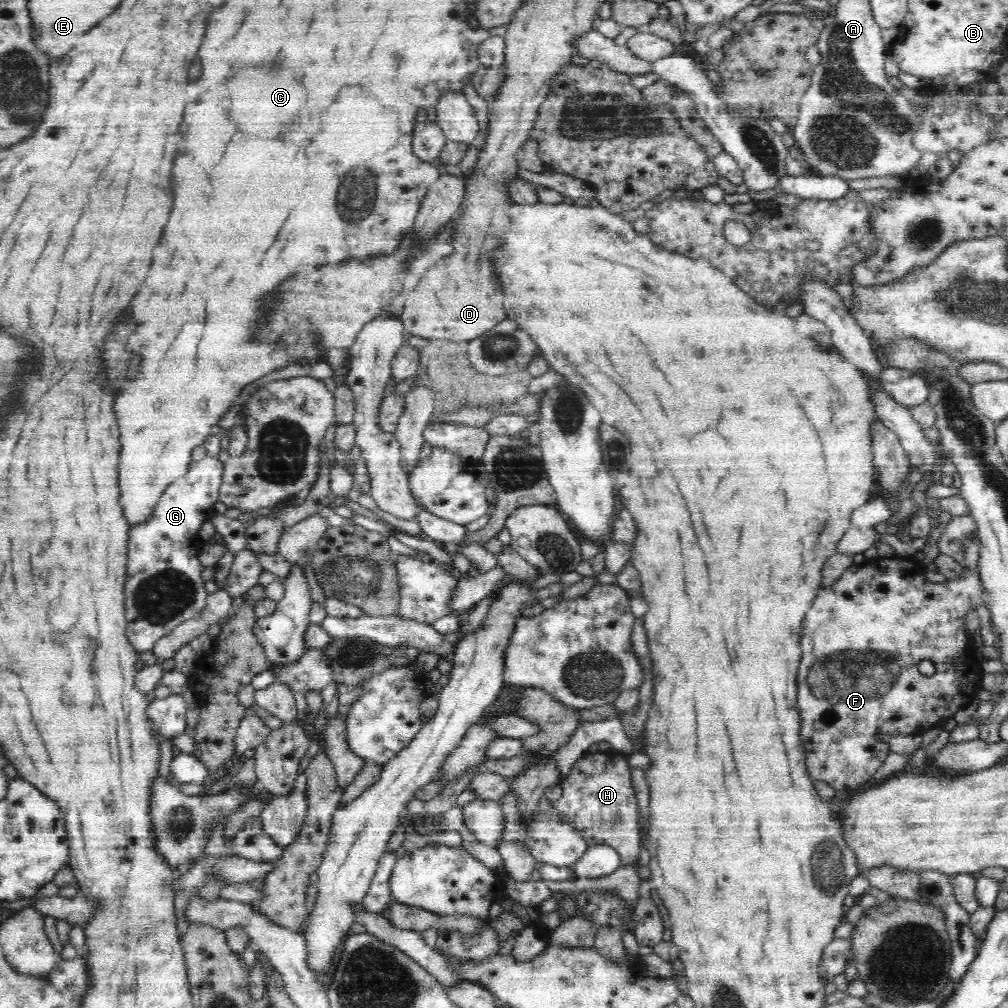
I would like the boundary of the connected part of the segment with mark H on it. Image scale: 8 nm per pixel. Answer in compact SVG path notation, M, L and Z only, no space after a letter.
M614 748L576 757L558 784L560 798L552 804L557 818L571 826L589 846L608 844L618 849L623 866L638 863L643 838L640 801L632 784L633 768L628 757Z

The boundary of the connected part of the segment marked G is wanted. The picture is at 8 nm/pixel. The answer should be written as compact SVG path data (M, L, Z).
M204 458L197 462L191 462L190 467L186 476L177 479L173 484L170 484L164 490L162 496L156 503L156 506L152 508L152 514L144 520L144 522L138 522L131 526L131 530L128 536L127 542L127 562L126 562L126 576L124 583L124 616L125 616L125 635L127 636L128 642L132 645L133 650L137 653L147 653L154 646L155 642L164 636L168 636L170 632L173 632L175 628L182 627L182 624L190 622L190 620L196 620L196 618L202 618L202 614L206 612L206 606L208 606L208 593L205 590L205 581L202 580L200 574L202 574L203 566L200 566L198 561L198 553L204 542L198 537L198 530L201 525L210 519L214 514L213 505L219 502L219 492L223 482L223 470L224 470L224 458Z

